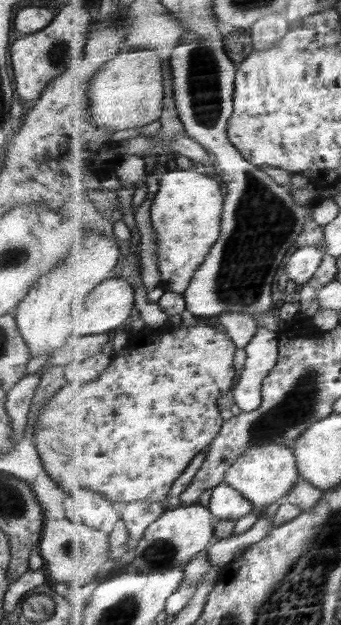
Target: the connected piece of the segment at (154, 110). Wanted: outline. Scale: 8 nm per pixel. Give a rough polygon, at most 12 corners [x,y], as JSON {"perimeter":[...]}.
{"perimeter":[[124,49],[90,88],[94,121],[117,131],[165,112],[163,60]]}

